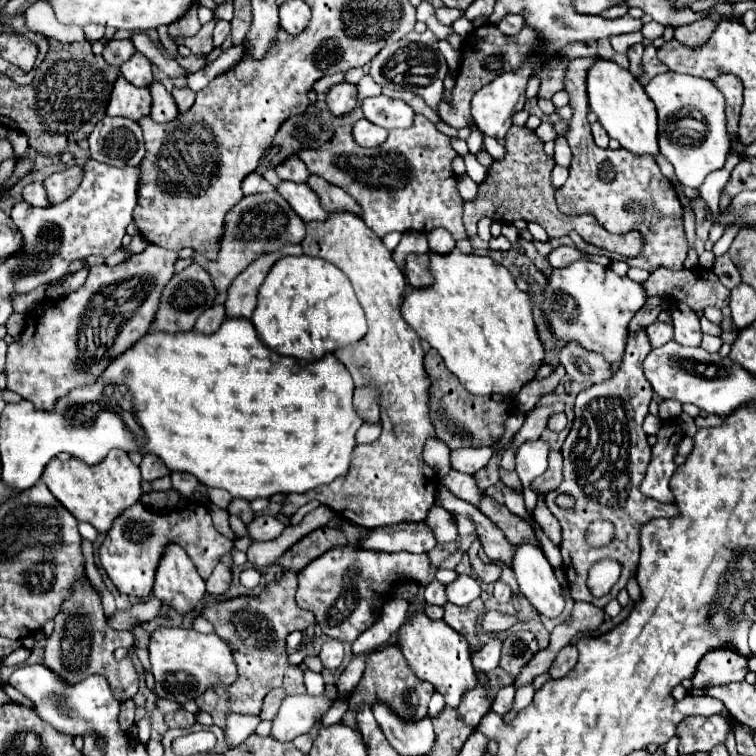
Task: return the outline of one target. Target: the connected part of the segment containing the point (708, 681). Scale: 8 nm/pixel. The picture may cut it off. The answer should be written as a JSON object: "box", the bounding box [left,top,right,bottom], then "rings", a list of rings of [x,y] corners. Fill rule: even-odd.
{"box":[692,647,748,689],"rings":[[[723,647],[710,651],[700,659],[698,669],[692,677],[694,689],[704,689],[712,685],[728,685],[732,681],[744,681],[748,673],[748,663],[735,649]]]}

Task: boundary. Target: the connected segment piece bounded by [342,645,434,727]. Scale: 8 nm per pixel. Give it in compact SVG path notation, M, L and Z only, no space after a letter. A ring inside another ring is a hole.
M386 645L386 647L382 647L380 651L376 651L376 653L372 653L372 655L368 657L364 675L362 675L358 687L354 689L352 697L350 697L350 711L344 715L342 723L348 725L348 727L356 727L354 709L356 709L360 703L370 703L370 705L372 705L376 699L378 699L378 701L384 701L384 703L388 703L388 705L392 705L392 709L394 709L400 717L404 717L404 719L422 719L422 717L426 717L426 713L428 713L428 701L430 701L432 693L434 693L434 689L430 687L430 683L420 681L420 679L412 673L412 669L410 669L406 657L404 657L402 651L400 651L400 647L398 647L398 645Z

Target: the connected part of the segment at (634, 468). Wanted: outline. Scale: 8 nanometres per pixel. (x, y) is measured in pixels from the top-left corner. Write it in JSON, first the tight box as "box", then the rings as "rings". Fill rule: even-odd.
{"box":[546,331,678,607],"rings":[[[642,331],[628,337],[626,353],[622,359],[620,369],[614,373],[612,381],[602,385],[592,385],[576,395],[574,403],[574,425],[564,441],[562,455],[564,455],[564,481],[556,489],[556,495],[562,491],[576,497],[574,511],[562,511],[554,501],[556,495],[546,495],[546,505],[554,513],[554,517],[562,525],[562,563],[566,571],[566,579],[570,583],[570,595],[574,601],[588,601],[604,607],[616,593],[626,587],[628,577],[632,575],[634,567],[638,565],[640,555],[640,529],[654,517],[674,517],[678,509],[674,505],[660,503],[656,499],[648,499],[640,495],[638,485],[644,479],[644,471],[652,457],[652,447],[648,443],[648,435],[642,429],[642,421],[648,415],[648,403],[652,399],[652,387],[642,371],[644,357],[650,353],[648,337]],[[594,519],[608,519],[616,525],[616,539],[612,545],[602,549],[592,549],[584,541],[584,531],[588,523]],[[604,557],[612,557],[622,565],[622,575],[618,583],[612,587],[612,593],[596,599],[586,581],[588,571],[592,565],[602,561]]]}

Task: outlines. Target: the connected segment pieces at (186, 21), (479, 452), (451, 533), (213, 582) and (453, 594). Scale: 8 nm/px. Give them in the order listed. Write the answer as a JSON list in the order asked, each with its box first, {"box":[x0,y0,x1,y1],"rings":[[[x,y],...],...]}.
[{"box":[168,5,200,37],"rings":[[[192,5],[184,17],[180,17],[178,21],[170,23],[168,27],[168,33],[172,37],[180,37],[180,35],[196,35],[196,31],[200,29],[200,21],[198,21],[198,15],[196,15],[196,5]]]},{"box":[450,447,496,473],"rings":[[[468,447],[468,449],[454,449],[450,453],[450,463],[456,471],[462,473],[476,473],[480,471],[492,457],[496,447]]]},{"box":[428,503,456,545],"rings":[[[438,503],[434,504],[434,507],[430,510],[428,514],[430,521],[434,521],[434,537],[440,545],[444,543],[450,543],[456,539],[456,525],[452,523],[450,519],[450,513],[446,513],[444,509],[440,509]]]},{"box":[206,565,230,595],"rings":[[[218,565],[206,581],[208,593],[222,595],[228,589],[228,585],[230,585],[230,567],[228,565]]]},{"box":[446,575,482,605],"rings":[[[460,575],[454,583],[446,585],[446,593],[450,603],[454,605],[468,605],[470,601],[478,599],[482,589],[480,589],[480,581],[472,575]]]}]

